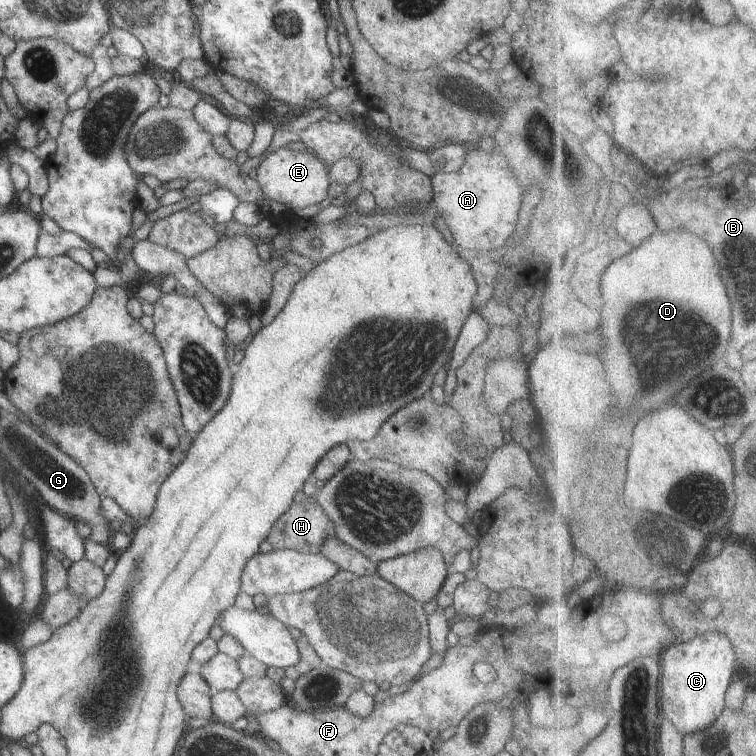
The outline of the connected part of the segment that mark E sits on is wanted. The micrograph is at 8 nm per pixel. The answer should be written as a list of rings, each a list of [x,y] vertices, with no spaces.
[[[285,147],[269,151],[266,158],[256,169],[256,180],[266,198],[286,204],[290,212],[295,208],[319,205],[328,196],[331,181],[328,176],[328,166],[312,152],[293,151]]]

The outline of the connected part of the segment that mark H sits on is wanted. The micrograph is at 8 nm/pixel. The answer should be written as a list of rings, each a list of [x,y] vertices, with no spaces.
[[[298,491],[293,498],[290,508],[274,522],[267,536],[267,541],[274,549],[294,549],[303,553],[318,553],[322,542],[335,534],[335,524],[317,503],[314,497]]]

